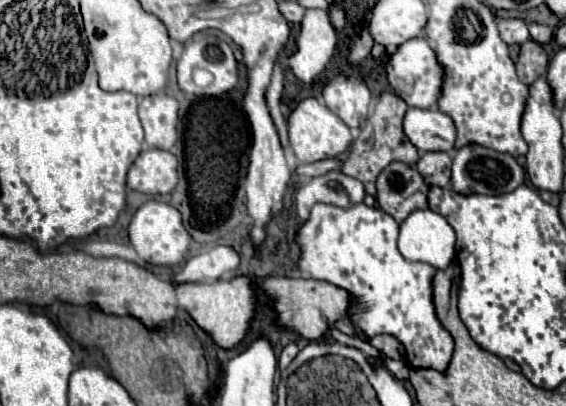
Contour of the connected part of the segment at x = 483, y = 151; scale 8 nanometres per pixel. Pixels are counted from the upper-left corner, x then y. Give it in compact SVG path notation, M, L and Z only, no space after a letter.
M480 144L462 146L452 162L452 190L456 192L474 192L474 194L504 194L512 192L526 180L524 168L510 156L502 152L494 152Z

